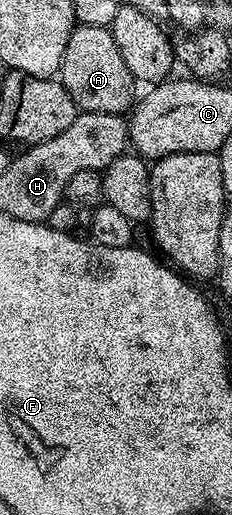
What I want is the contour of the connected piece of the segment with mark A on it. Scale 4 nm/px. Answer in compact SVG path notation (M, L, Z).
M79 24L72 30L63 55L61 82L73 98L76 109L85 112L123 114L137 100L137 92L135 96L137 82L133 74L129 74L129 66L125 66L121 58L121 50L117 50L117 42L113 42L110 28Z

